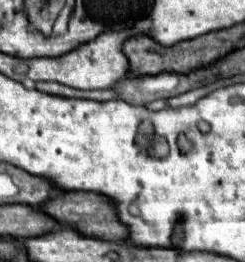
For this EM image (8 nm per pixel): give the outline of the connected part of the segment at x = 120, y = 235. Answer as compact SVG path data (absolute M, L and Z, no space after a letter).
M65 192L65 194L49 200L45 206L41 206L41 210L47 212L49 216L57 218L57 222L61 226L71 226L71 228L75 228L81 234L91 236L91 238L123 242L129 236L127 226L117 216L115 202L103 194L97 194L97 192Z

